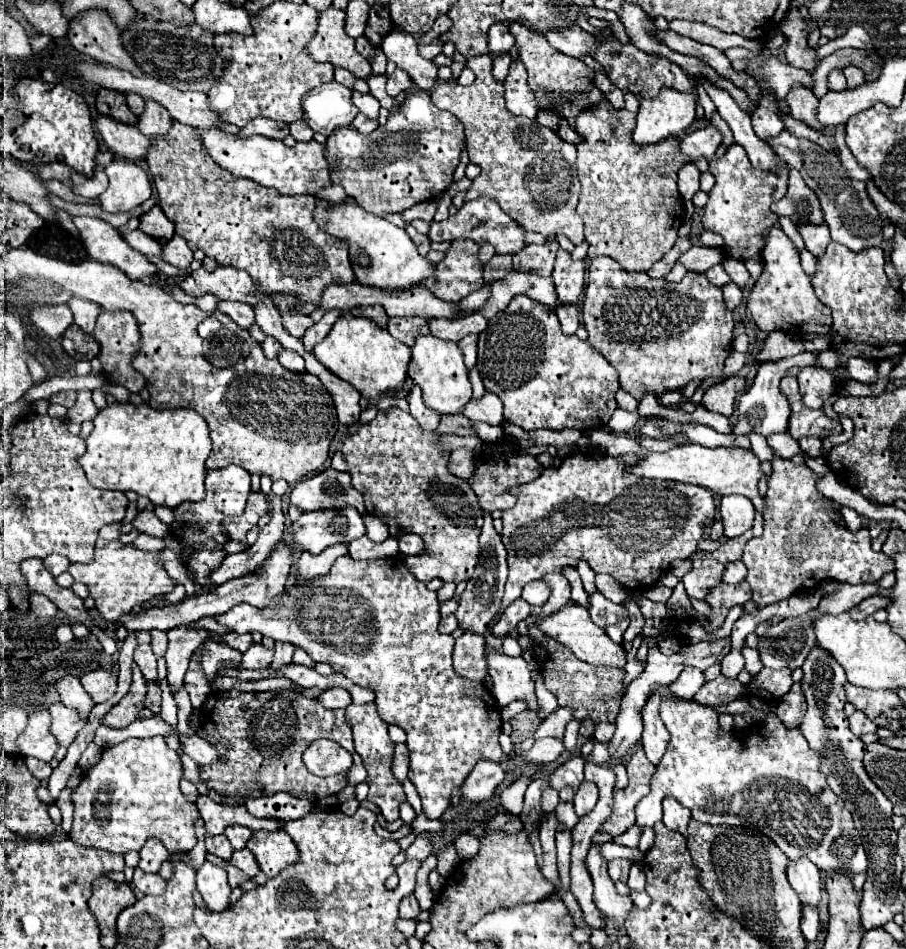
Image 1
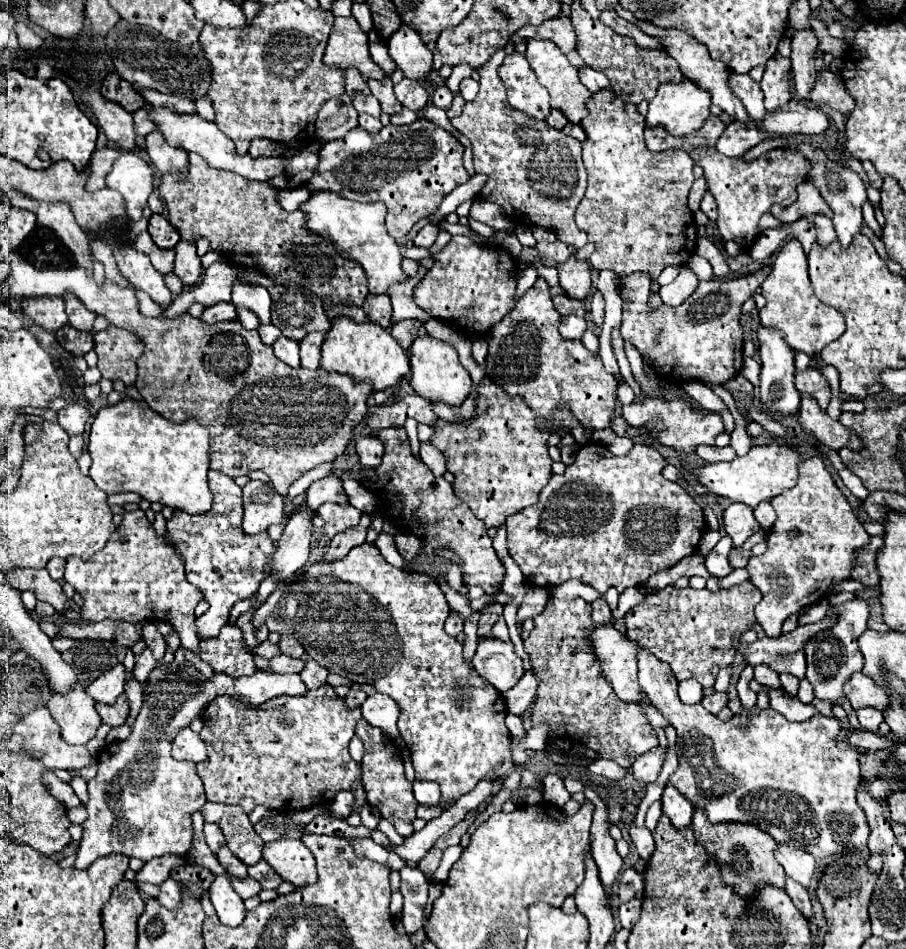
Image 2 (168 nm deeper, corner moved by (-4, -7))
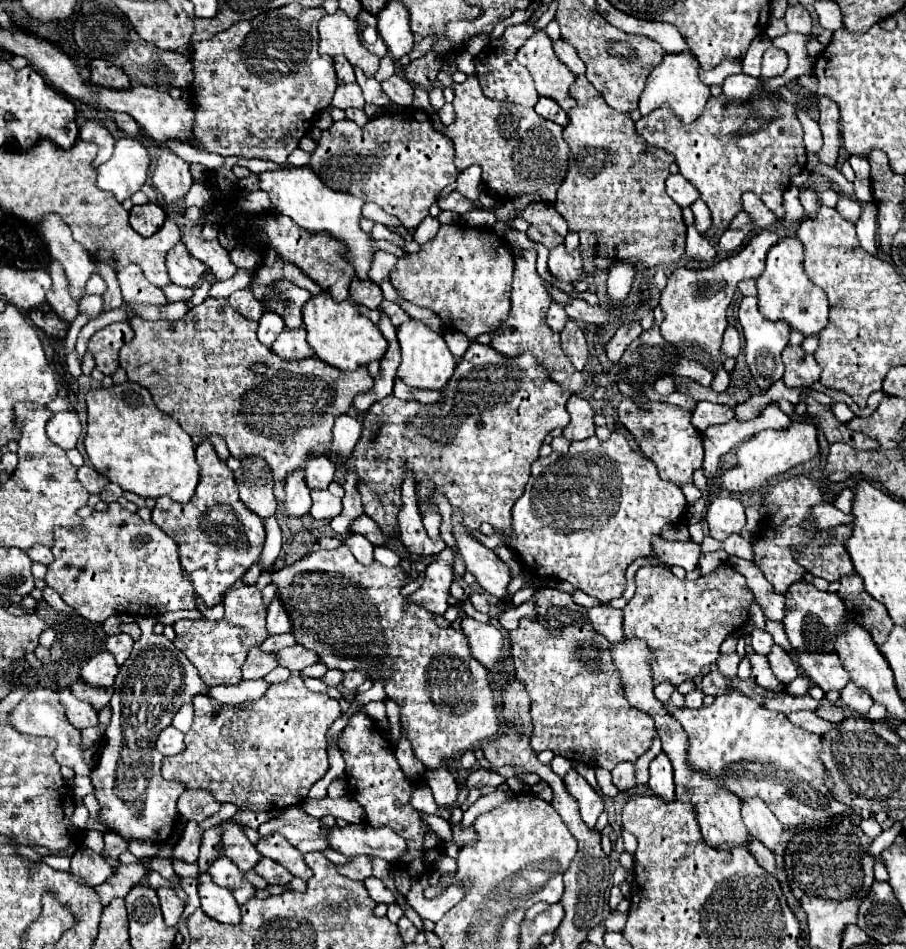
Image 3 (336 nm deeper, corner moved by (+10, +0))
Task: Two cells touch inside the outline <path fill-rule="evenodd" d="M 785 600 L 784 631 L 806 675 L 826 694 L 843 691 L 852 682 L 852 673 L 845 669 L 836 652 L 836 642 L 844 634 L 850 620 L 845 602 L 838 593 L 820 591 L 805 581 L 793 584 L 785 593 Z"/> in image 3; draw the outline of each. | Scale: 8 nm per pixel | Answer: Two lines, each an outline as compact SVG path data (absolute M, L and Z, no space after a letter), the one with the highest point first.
M801 581L800 584L793 584L792 588L788 589L785 600L786 612L782 622L793 650L810 654L836 652L836 642L844 634L850 620L845 602L838 593L820 591L812 584Z
M796 652L796 655L806 675L826 694L830 691L841 692L849 682L852 682L852 673L845 669L837 652Z

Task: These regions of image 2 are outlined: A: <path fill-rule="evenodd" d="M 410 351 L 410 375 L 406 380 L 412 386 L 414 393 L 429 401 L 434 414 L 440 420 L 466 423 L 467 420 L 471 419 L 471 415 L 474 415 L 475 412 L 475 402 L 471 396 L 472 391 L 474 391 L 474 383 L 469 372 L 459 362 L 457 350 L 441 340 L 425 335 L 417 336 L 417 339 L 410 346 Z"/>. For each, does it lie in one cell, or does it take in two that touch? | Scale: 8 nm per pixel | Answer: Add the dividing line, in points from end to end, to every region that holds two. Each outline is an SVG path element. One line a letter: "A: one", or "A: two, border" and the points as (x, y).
A: two, border (470, 396), (458, 406), (452, 406), (439, 400), (429, 401)

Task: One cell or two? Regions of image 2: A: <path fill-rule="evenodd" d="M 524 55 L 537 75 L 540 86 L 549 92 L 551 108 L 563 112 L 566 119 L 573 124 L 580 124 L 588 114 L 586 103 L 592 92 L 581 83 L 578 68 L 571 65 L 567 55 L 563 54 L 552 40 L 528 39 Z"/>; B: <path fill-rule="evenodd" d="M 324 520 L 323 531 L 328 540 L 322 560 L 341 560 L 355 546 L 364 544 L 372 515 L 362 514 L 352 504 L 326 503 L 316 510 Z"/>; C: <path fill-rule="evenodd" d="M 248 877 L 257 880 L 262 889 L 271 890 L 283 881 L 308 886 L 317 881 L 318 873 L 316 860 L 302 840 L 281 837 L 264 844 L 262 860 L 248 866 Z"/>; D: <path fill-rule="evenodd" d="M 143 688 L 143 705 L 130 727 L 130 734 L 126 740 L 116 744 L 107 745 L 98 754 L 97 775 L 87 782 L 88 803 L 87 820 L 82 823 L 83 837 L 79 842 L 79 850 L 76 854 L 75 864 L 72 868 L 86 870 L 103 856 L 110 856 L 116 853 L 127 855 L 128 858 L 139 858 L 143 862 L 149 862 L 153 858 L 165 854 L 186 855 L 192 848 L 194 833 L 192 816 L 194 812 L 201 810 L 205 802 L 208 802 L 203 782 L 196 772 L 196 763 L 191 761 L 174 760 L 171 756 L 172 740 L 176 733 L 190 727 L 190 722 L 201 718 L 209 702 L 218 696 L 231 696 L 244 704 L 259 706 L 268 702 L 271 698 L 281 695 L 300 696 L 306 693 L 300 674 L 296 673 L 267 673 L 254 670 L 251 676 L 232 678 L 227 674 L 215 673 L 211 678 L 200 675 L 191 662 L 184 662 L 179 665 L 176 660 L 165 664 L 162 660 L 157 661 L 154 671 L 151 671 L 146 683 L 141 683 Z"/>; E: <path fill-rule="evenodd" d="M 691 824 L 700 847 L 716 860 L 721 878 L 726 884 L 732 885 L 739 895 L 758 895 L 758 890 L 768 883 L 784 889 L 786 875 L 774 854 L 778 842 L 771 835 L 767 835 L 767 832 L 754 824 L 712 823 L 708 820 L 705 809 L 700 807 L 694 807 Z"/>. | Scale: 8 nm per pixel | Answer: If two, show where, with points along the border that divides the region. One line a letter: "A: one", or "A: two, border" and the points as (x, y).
A: one
B: two, border (362, 514), (355, 527), (340, 531), (328, 540)
C: two, border (262, 860), (273, 869), (283, 880)
D: one
E: one

